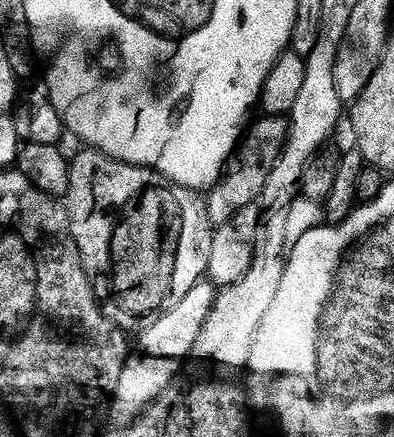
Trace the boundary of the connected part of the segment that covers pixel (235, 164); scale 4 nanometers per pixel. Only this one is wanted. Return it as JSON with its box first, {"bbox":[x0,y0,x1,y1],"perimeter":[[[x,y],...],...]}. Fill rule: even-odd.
{"bbox":[206,113,289,224],"perimeter":[[[264,113],[260,117],[256,122],[254,119],[246,127],[245,133],[242,135],[225,173],[214,186],[206,191],[207,219],[212,224],[229,220],[229,216],[233,216],[233,212],[237,212],[242,206],[258,203],[259,196],[263,192],[267,172],[273,168],[277,156],[282,152],[285,143],[287,143],[289,122],[284,115]]]}

